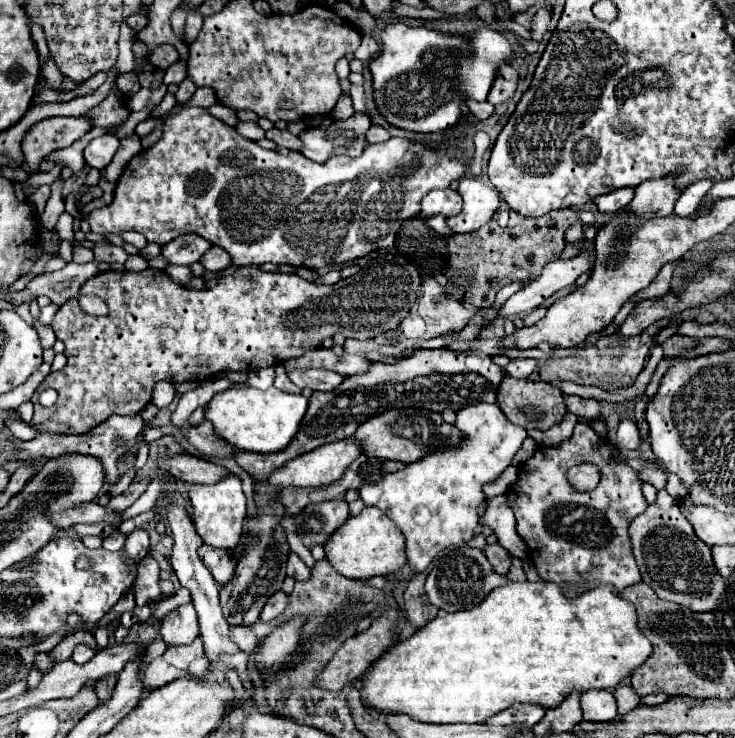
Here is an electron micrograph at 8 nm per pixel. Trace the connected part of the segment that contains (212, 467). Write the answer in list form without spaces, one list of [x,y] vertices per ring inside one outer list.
[[[174,455],[168,461],[158,461],[158,465],[174,479],[200,485],[216,485],[218,481],[230,475],[226,467],[216,463],[206,463],[204,459],[198,459],[194,455]]]

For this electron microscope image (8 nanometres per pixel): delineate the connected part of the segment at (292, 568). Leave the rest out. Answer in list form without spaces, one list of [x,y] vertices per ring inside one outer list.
[[[290,553],[288,577],[292,577],[294,581],[308,581],[310,579],[310,569],[302,563],[302,559],[296,553]]]

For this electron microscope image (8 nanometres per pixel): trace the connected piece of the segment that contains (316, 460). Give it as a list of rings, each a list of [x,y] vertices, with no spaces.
[[[348,437],[348,439],[340,439],[340,441],[334,441],[334,443],[328,443],[328,445],[322,445],[306,455],[300,455],[298,459],[292,459],[290,463],[282,465],[276,475],[270,477],[270,483],[274,483],[276,487],[320,487],[320,485],[330,485],[334,481],[338,481],[344,471],[348,469],[348,465],[358,457],[362,455],[362,445],[358,439],[354,437]]]

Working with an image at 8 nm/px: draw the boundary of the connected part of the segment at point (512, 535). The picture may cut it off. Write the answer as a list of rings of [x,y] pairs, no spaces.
[[[496,495],[492,499],[488,499],[488,505],[486,505],[486,513],[482,515],[480,523],[488,525],[496,537],[498,537],[498,543],[514,557],[518,559],[524,559],[528,555],[526,551],[526,543],[522,541],[522,537],[518,535],[516,531],[516,521],[514,521],[514,513],[510,509],[510,505],[506,503],[508,501],[508,495]]]

